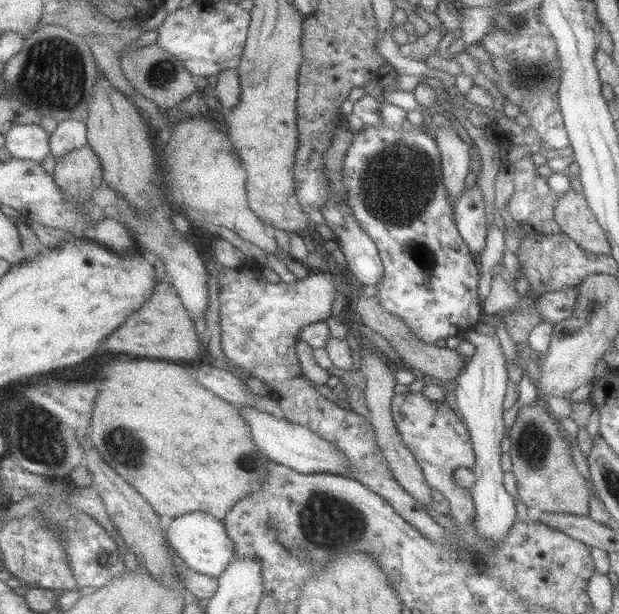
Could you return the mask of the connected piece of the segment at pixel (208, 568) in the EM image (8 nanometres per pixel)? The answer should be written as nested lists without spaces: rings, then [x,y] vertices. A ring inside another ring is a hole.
[[[191,512],[174,519],[167,539],[193,570],[215,578],[221,578],[238,559],[236,541],[230,536],[225,520],[220,520],[209,512]]]

